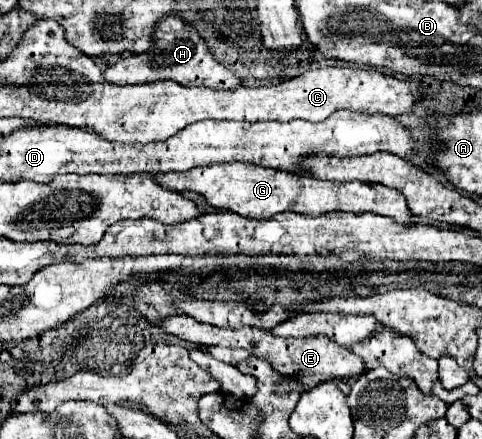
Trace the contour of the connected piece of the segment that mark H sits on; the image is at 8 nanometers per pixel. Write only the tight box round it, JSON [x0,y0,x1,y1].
[105,18,243,90]

